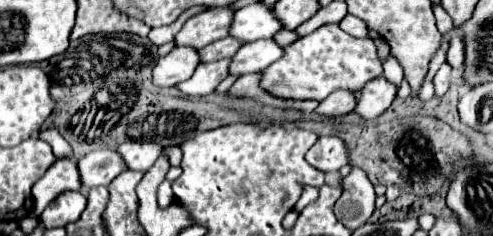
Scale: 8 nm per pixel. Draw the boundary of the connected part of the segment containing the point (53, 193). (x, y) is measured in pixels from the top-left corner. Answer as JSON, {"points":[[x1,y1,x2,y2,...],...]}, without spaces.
{"points":[[73,157,57,159,45,177,33,187,33,211,39,217,55,197,65,189,81,189,81,175,77,175,77,161]]}

